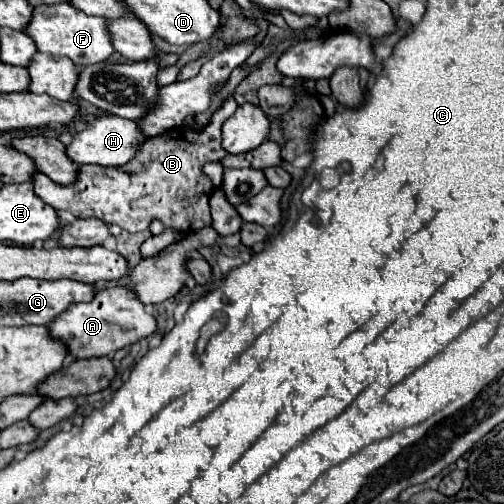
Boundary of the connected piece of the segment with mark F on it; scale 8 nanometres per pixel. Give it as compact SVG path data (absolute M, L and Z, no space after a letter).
M67 3L33 7L31 23L23 29L23 33L35 41L39 53L69 57L79 67L103 63L115 51L105 33L105 19L83 15L81 11L75 11L75 7L67 7Z

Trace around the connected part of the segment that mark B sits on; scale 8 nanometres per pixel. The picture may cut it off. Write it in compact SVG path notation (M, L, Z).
M229 97L203 131L179 127L167 135L145 139L135 157L123 167L83 165L77 169L77 179L69 185L53 183L47 175L35 173L31 179L33 191L43 203L57 211L65 209L79 219L95 217L103 223L115 223L125 231L143 231L155 219L185 235L199 231L201 227L211 225L209 197L213 193L211 181L201 173L201 165L219 161L227 155L221 147L221 121L230 117L237 107L234 97Z

